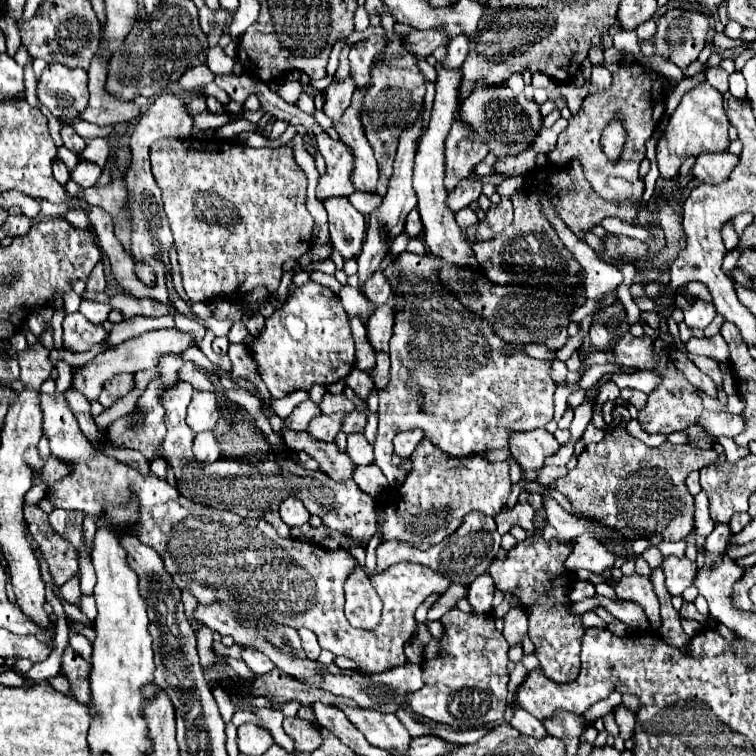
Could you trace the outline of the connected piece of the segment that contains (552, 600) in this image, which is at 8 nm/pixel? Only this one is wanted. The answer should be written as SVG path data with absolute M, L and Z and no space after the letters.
M538 510L534 516L534 536L526 538L526 542L518 544L508 552L506 560L494 560L488 568L488 574L494 578L498 590L514 594L520 598L522 608L528 612L532 642L536 646L536 656L540 660L540 668L554 682L572 682L574 674L580 672L580 642L584 628L580 626L580 616L574 616L568 606L568 586L570 572L564 568L564 560L570 554L574 542L562 544L556 538L544 542L538 530L546 524L544 510Z

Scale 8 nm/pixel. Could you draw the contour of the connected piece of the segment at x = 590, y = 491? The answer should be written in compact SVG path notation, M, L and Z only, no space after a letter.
M614 426L602 442L586 446L578 458L578 466L566 478L560 478L556 488L570 498L578 512L614 528L630 540L664 538L678 542L694 528L694 498L688 494L684 480L690 472L700 470L718 456L716 448L702 450L690 444L676 446L664 442L660 448L650 448L630 436L624 426Z

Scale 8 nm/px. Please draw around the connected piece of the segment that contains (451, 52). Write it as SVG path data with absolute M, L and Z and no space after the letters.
M456 36L456 38L448 44L448 54L446 54L446 58L442 60L442 66L444 66L444 68L454 70L454 68L460 68L460 66L462 66L462 62L464 62L464 58L466 58L466 54L468 54L468 40L470 40L470 38Z

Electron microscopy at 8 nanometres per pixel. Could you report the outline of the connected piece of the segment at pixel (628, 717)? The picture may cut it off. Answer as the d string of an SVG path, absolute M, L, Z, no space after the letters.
M616 708L614 716L616 716L616 722L620 726L620 738L622 740L632 738L632 734L634 734L634 714L626 712L626 708Z

